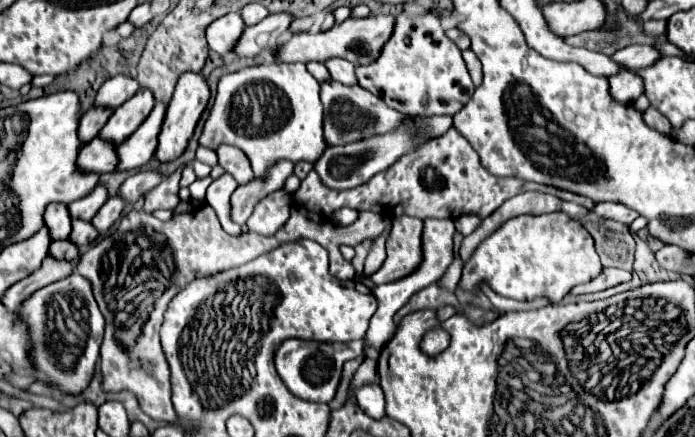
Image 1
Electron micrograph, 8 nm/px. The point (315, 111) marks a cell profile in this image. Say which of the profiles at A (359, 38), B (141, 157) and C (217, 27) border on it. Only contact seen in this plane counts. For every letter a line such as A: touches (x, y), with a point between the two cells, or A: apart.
A: touches (289, 62)
B: apart
C: apart

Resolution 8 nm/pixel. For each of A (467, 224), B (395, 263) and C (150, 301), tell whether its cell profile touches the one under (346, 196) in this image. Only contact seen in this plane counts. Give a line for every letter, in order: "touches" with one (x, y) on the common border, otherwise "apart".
A: touches (468, 214)
B: touches (409, 216)
C: touches (310, 210)

